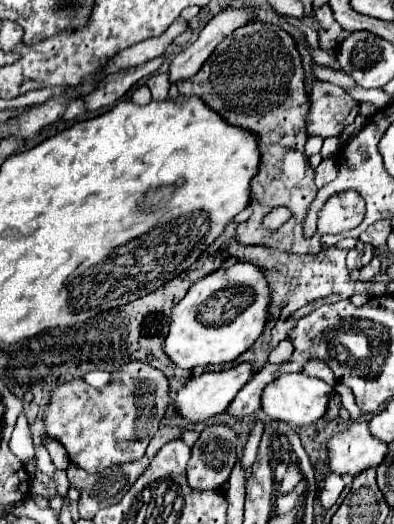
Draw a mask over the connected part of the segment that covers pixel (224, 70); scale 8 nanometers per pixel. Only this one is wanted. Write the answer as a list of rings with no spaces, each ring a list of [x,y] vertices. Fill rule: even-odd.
[[[250,22],[234,30],[214,50],[214,54],[202,64],[198,74],[178,82],[178,90],[186,96],[202,98],[226,122],[252,130],[260,138],[262,162],[260,162],[258,174],[252,180],[252,196],[250,196],[250,206],[254,214],[250,216],[250,220],[238,226],[236,240],[240,244],[264,244],[264,246],[272,246],[272,248],[296,252],[296,254],[320,252],[322,250],[320,238],[318,236],[306,238],[302,232],[304,218],[318,192],[314,184],[312,166],[308,166],[308,176],[304,176],[300,186],[286,188],[280,182],[282,158],[286,154],[284,148],[304,146],[306,122],[308,122],[308,110],[310,110],[310,100],[304,86],[302,58],[294,38],[288,32],[284,32],[280,26]],[[274,206],[288,206],[292,210],[292,218],[278,230],[266,230],[262,226],[262,218]]]

